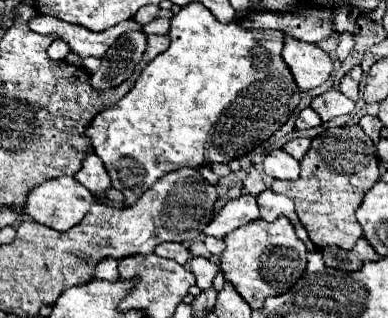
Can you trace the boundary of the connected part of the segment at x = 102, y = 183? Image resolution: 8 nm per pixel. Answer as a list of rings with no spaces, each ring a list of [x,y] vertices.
[[[89,152],[87,158],[83,160],[83,166],[81,170],[77,172],[75,176],[87,190],[95,192],[95,194],[103,194],[109,186],[111,186],[111,180],[109,180],[109,174],[101,162],[101,158],[95,154],[95,152]]]

